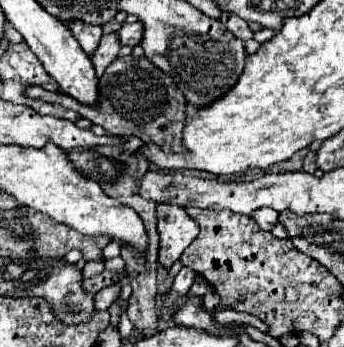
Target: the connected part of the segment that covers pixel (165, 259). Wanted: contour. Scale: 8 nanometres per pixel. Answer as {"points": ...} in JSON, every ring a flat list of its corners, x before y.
{"points":[[158,204,158,234,160,252,158,260,162,266,170,268,198,236,198,224,186,214,182,206]]}

